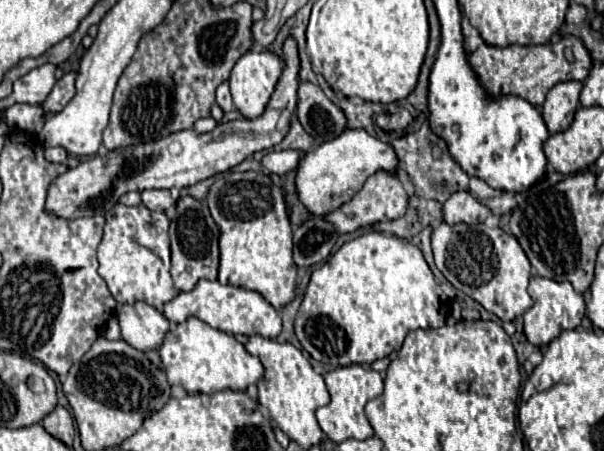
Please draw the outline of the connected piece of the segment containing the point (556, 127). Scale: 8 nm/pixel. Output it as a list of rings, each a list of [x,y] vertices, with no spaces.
[[[563,81],[563,83],[557,83],[547,93],[541,115],[551,135],[565,131],[571,125],[581,89],[583,89],[583,83],[579,81]]]

